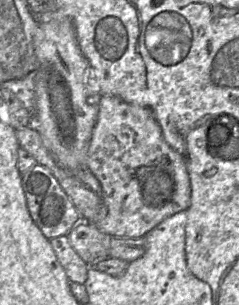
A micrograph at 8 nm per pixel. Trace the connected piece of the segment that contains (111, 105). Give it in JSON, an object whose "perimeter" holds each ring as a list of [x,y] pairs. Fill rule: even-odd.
{"perimeter":[[[117,96],[97,100],[98,116],[84,166],[99,180],[106,216],[92,223],[111,237],[144,237],[164,219],[190,206],[191,184],[184,157],[164,139],[153,113]]]}

